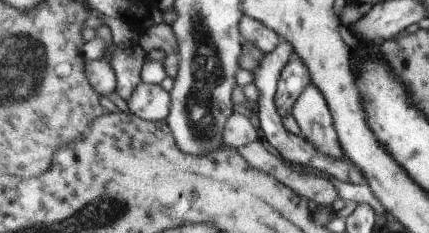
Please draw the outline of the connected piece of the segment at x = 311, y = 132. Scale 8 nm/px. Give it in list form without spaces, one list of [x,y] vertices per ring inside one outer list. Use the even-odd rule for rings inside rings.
[[[311,82],[299,93],[291,105],[290,114],[299,127],[301,138],[311,143],[320,153],[330,157],[345,157],[319,89]]]

